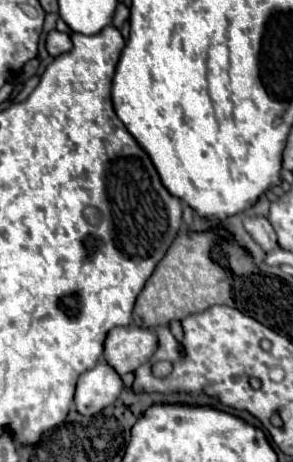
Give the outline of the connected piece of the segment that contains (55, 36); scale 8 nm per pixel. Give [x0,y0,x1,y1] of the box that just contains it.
[46,31,72,55]

